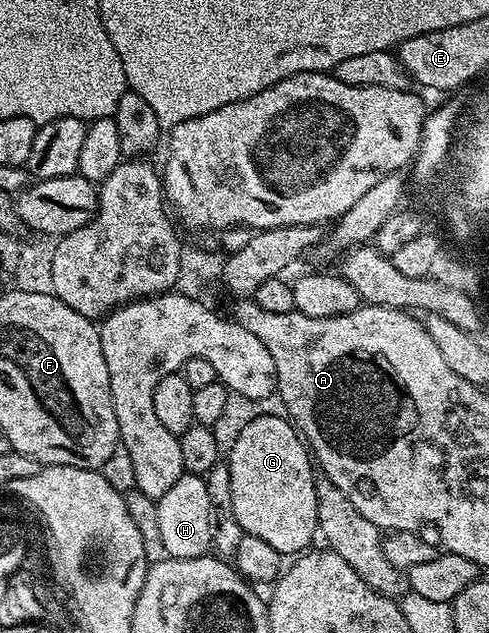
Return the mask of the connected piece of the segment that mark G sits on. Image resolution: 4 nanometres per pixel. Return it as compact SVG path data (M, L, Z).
M257 415L252 421L246 423L245 426L241 427L239 433L235 434L232 450L227 450L226 453L226 464L230 471L230 503L232 508L230 510L230 516L235 519L240 528L245 533L250 535L258 535L258 539L263 539L265 543L270 543L270 547L274 551L278 551L282 555L299 555L309 548L308 545L312 540L317 540L318 537L318 526L316 523L316 494L317 490L312 489L312 469L314 473L314 461L310 456L310 450L301 434L298 432L295 425L292 424L291 420L287 416L279 415L280 417L264 417L264 415Z

